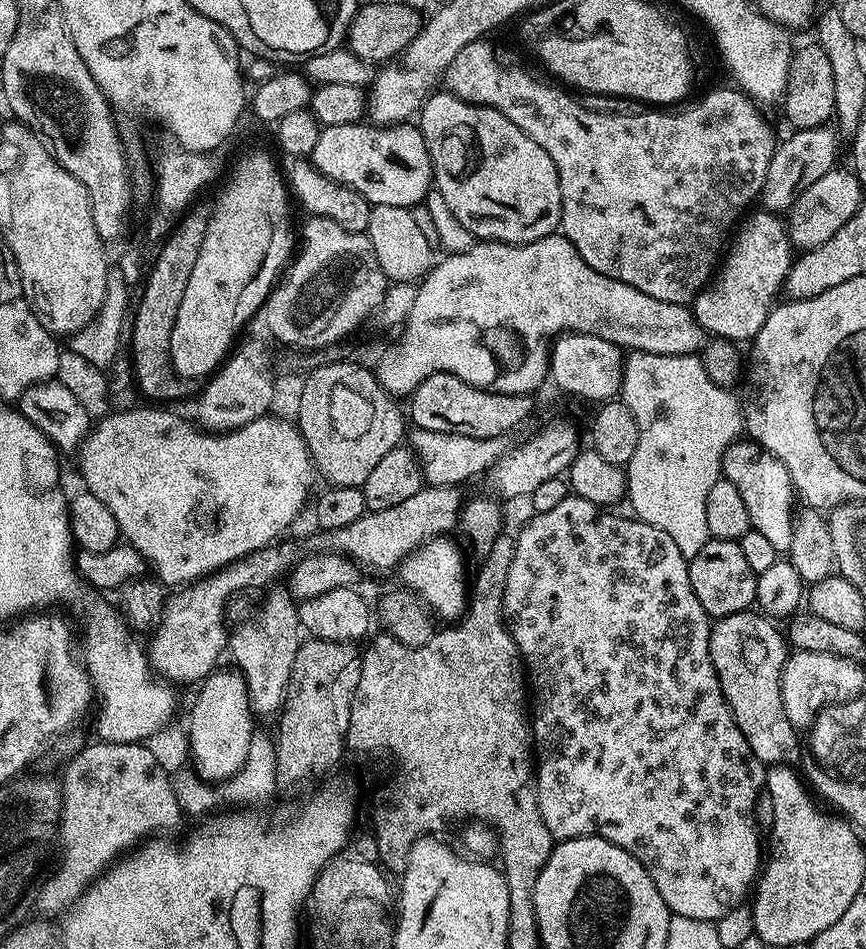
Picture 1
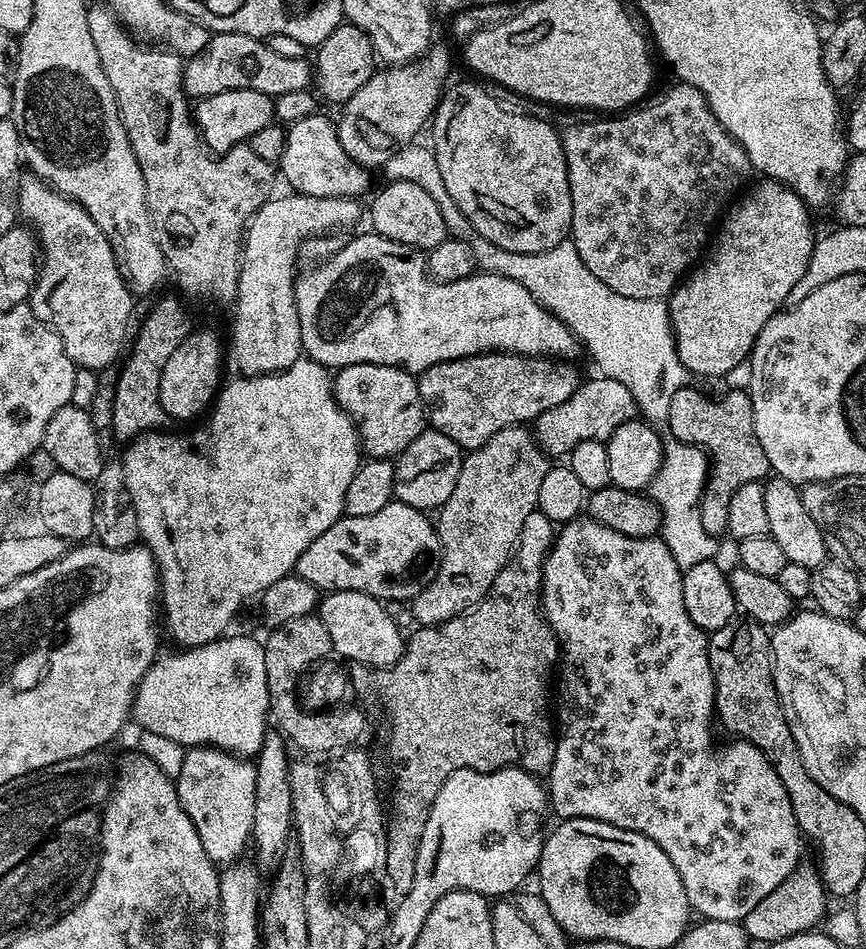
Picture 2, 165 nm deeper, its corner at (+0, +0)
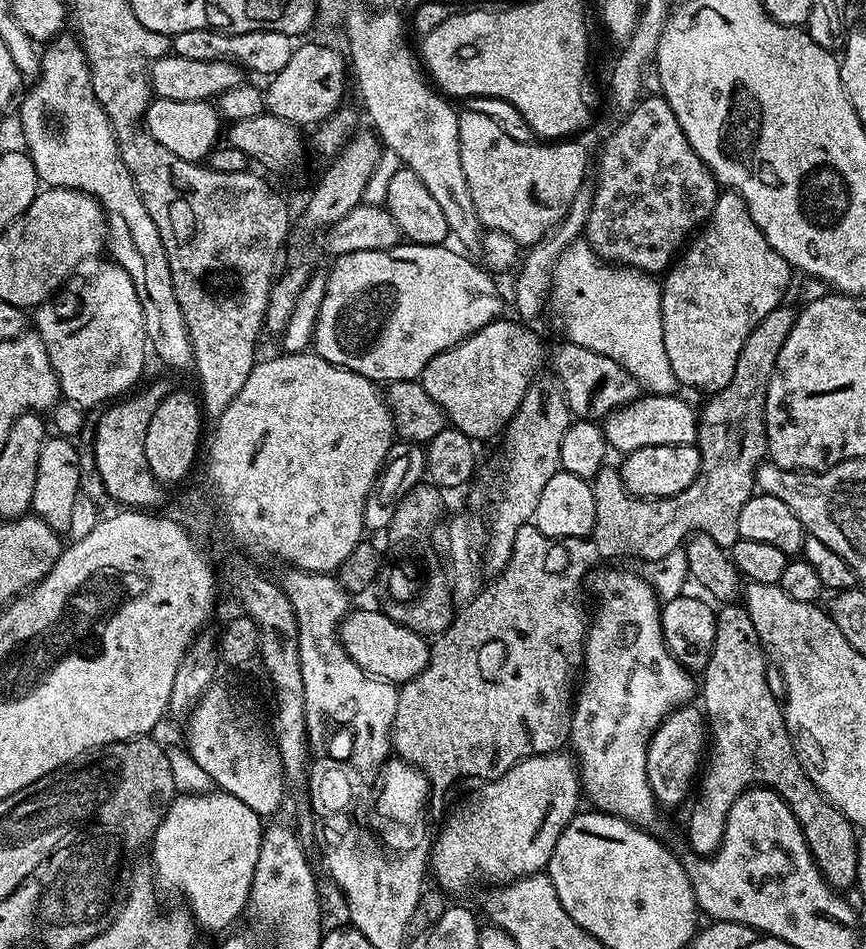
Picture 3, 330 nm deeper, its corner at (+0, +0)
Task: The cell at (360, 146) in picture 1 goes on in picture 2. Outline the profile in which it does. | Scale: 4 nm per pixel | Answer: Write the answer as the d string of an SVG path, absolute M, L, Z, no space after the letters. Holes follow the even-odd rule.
M313 114L301 120L293 120L287 125L286 146L278 162L279 171L282 176L284 171L284 176L292 187L289 189L301 196L363 197L363 192L368 188L369 169L348 157L346 150L342 150L337 125L333 121L331 124L326 117L320 115Z

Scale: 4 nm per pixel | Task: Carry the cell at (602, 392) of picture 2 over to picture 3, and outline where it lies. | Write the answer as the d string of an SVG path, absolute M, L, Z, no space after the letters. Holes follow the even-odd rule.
M680 394L658 396L641 395L639 400L632 400L626 406L616 408L602 421L604 437L613 453L627 454L642 450L642 446L682 446L695 444L696 431L700 425L697 409L691 408Z

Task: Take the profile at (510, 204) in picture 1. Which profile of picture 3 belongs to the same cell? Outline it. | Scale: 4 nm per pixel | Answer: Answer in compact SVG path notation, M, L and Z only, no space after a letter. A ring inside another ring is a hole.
M463 112L459 113L460 121L458 122L458 138L460 139L460 153L462 154L462 174L466 174L466 182L470 186L470 198L474 198L474 210L478 210L478 218L484 223L485 229L491 230L497 228L502 230L502 234L510 234L522 246L531 246L538 243L542 237L548 235L560 219L570 210L570 202L585 187L584 175L590 172L590 156L580 144L575 144L575 139L568 138L563 142L536 142L540 144L527 144L524 140L515 140L498 121L492 116L487 116L484 112Z

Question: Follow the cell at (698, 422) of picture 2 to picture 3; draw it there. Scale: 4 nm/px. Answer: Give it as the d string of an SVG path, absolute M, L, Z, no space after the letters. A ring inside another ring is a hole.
M781 306L774 310L770 310L770 314L766 314L766 318L762 318L762 322L758 322L758 326L754 326L754 330L750 330L750 338L746 338L746 346L742 346L742 354L738 354L738 362L734 366L734 378L730 378L730 382L722 391L711 393L711 395L705 399L708 401L705 402L704 409L701 407L698 412L700 425L696 431L695 442L696 447L700 449L700 469L698 470L698 478L694 478L694 482L690 482L690 486L686 486L686 490L682 490L682 494L678 494L677 496L662 496L659 498L637 498L631 494L626 495L623 487L618 486L617 481L614 479L613 469L611 472L611 467L608 466L600 468L598 474L592 477L590 483L592 486L592 493L594 494L594 514L596 515L596 521L592 527L590 539L594 542L594 546L598 546L601 557L633 556L634 559L640 560L639 562L664 559L666 558L666 554L677 551L693 532L705 532L706 534L710 534L710 538L714 538L714 542L718 547L725 550L731 550L733 546L741 540L738 534L738 518L741 517L742 506L746 506L746 502L757 491L756 471L760 464L765 463L768 455L768 439L766 438L766 422L764 421L766 390L770 386L770 378L774 374L774 366L778 362L778 354L782 350L782 342L786 342L786 338L790 338L790 330L794 330L794 322L796 321L797 315L798 312L795 307L792 309L787 308L787 306ZM627 511L632 512L633 518L636 519L636 532L632 529L631 522L628 521Z

